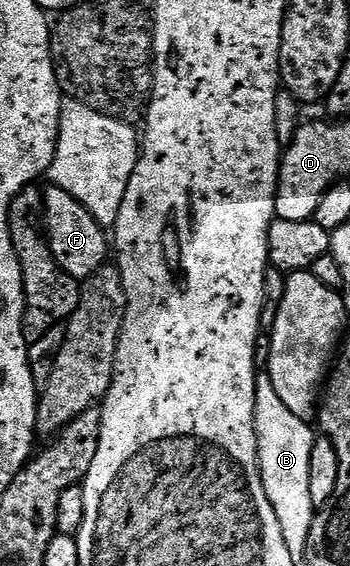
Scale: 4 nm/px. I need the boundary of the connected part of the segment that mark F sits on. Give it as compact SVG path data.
M52 185L43 191L45 209L43 212L43 227L47 232L49 248L61 270L78 281L90 279L100 267L106 266L105 247L107 251L107 235L100 225L63 189Z

